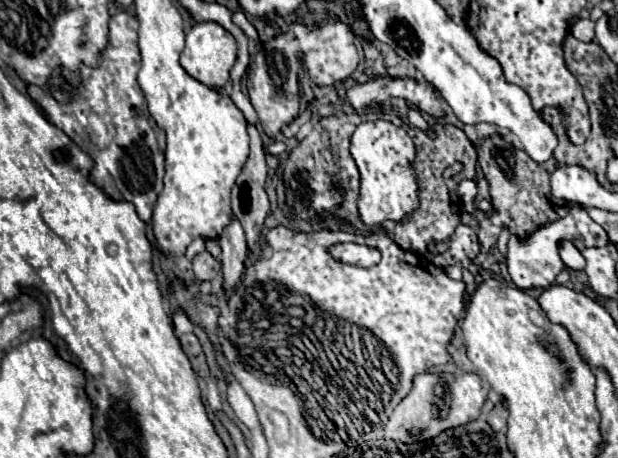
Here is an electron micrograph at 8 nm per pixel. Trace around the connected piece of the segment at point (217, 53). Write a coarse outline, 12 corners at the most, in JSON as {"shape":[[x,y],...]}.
{"shape":[[196,23],[180,65],[200,83],[230,81],[236,41],[222,25]]}

